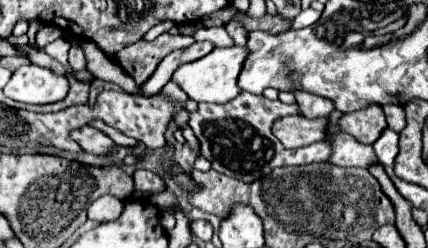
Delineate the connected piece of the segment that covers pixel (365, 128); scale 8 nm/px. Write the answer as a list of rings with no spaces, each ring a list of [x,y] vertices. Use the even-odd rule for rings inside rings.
[[[369,106],[359,112],[343,114],[343,118],[339,120],[339,128],[341,132],[355,136],[363,144],[373,144],[387,128],[387,122],[381,106]]]

